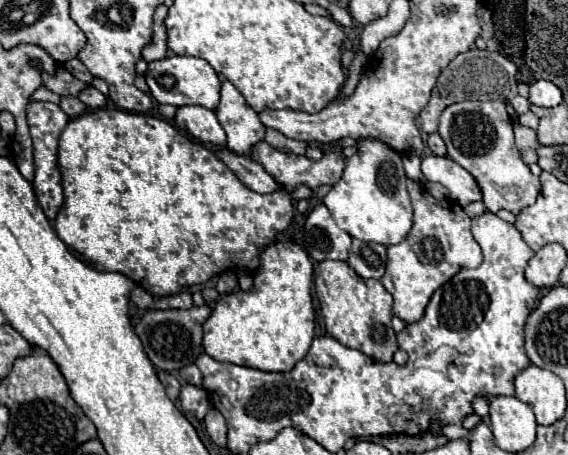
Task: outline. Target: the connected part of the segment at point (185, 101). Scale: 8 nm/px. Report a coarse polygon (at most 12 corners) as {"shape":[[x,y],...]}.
{"shape":[[199,57],[151,61],[159,103],[215,109],[221,81]]}

